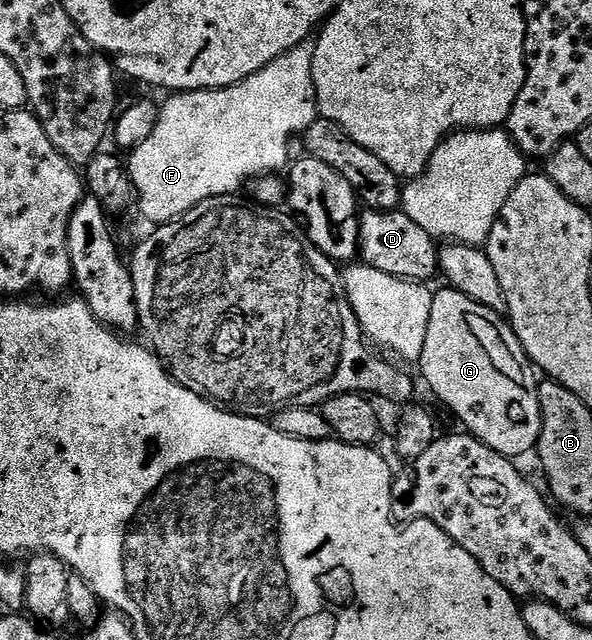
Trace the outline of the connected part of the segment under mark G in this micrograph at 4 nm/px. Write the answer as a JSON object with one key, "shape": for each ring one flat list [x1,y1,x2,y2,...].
{"shape":[[443,288,438,295,430,302,430,311,425,315,428,320,428,332,424,336,424,348,420,365,422,365,422,374,426,377,426,382,430,385,430,390,463,422,465,429,474,437,479,438,481,442,488,448,492,448,497,454,504,455,505,458,518,460,521,454,526,454,535,449,538,445,538,438,542,434,542,409,538,403,538,383,539,379,534,378,536,375,535,367,529,358,526,357,526,349,520,344,518,337,514,335,514,330,510,327,509,321,499,311,492,308,484,308,484,304,480,304,476,300,472,300,468,296,464,296,458,290]]}

